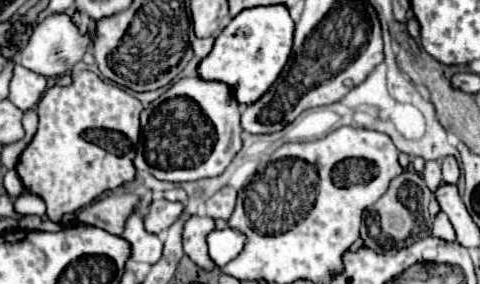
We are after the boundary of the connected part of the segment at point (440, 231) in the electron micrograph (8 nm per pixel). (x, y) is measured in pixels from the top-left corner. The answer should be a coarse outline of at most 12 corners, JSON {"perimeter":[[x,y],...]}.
{"perimeter":[[444,212],[434,218],[432,234],[446,242],[456,240],[454,228]]}

